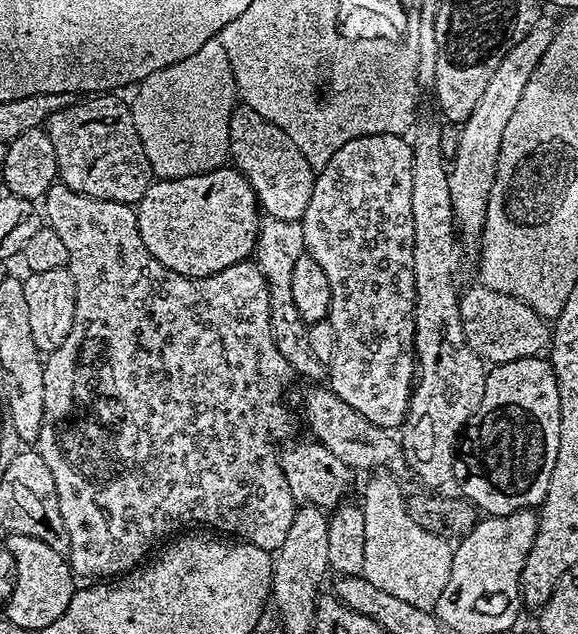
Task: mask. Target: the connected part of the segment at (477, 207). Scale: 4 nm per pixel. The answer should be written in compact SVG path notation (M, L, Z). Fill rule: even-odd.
M540 16L533 31L529 31L529 35L525 35L525 39L521 39L521 43L517 43L505 59L501 59L501 67L493 71L493 79L489 79L477 107L473 107L473 115L462 122L457 153L449 169L449 199L453 203L455 228L464 246L480 244L487 223L487 208L497 175L505 127L509 127L509 119L513 119L513 111L517 111L517 103L521 103L521 95L525 95L525 87L529 87L533 71L537 71L537 63L541 63L545 51L549 51L556 28L556 18Z

